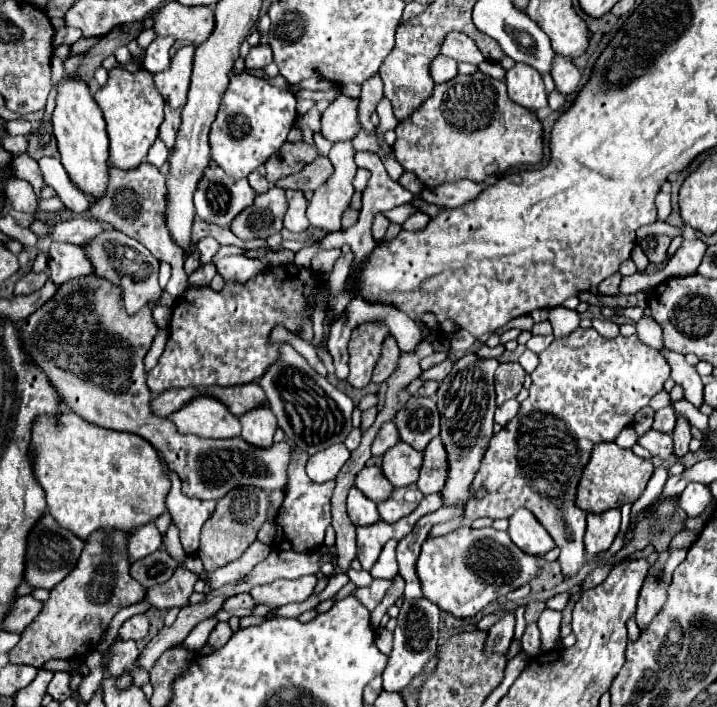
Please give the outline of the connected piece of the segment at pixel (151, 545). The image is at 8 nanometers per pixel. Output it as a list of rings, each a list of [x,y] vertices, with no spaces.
[[[151,522],[151,524],[145,524],[139,526],[133,536],[129,538],[129,556],[133,560],[139,560],[139,558],[145,558],[147,554],[155,552],[161,548],[161,532],[157,530],[157,526]]]

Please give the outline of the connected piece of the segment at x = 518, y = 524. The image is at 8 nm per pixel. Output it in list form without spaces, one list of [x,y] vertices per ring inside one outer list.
[[[527,508],[517,510],[509,518],[509,530],[507,532],[509,532],[511,540],[523,552],[533,554],[533,556],[543,556],[545,552],[549,552],[555,546],[549,532],[543,528],[543,524],[539,524],[535,514]]]

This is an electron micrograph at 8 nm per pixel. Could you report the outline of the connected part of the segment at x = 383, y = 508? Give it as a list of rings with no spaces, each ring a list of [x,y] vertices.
[[[415,484],[407,486],[407,488],[395,488],[393,496],[377,506],[379,514],[381,514],[381,520],[397,522],[399,518],[409,516],[419,506],[419,502],[423,498],[425,496],[419,492],[419,488]]]

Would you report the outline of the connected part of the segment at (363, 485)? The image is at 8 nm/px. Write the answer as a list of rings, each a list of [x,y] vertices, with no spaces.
[[[365,466],[355,478],[355,486],[375,504],[379,504],[379,500],[385,500],[393,492],[393,484],[383,476],[383,470],[379,466]]]

